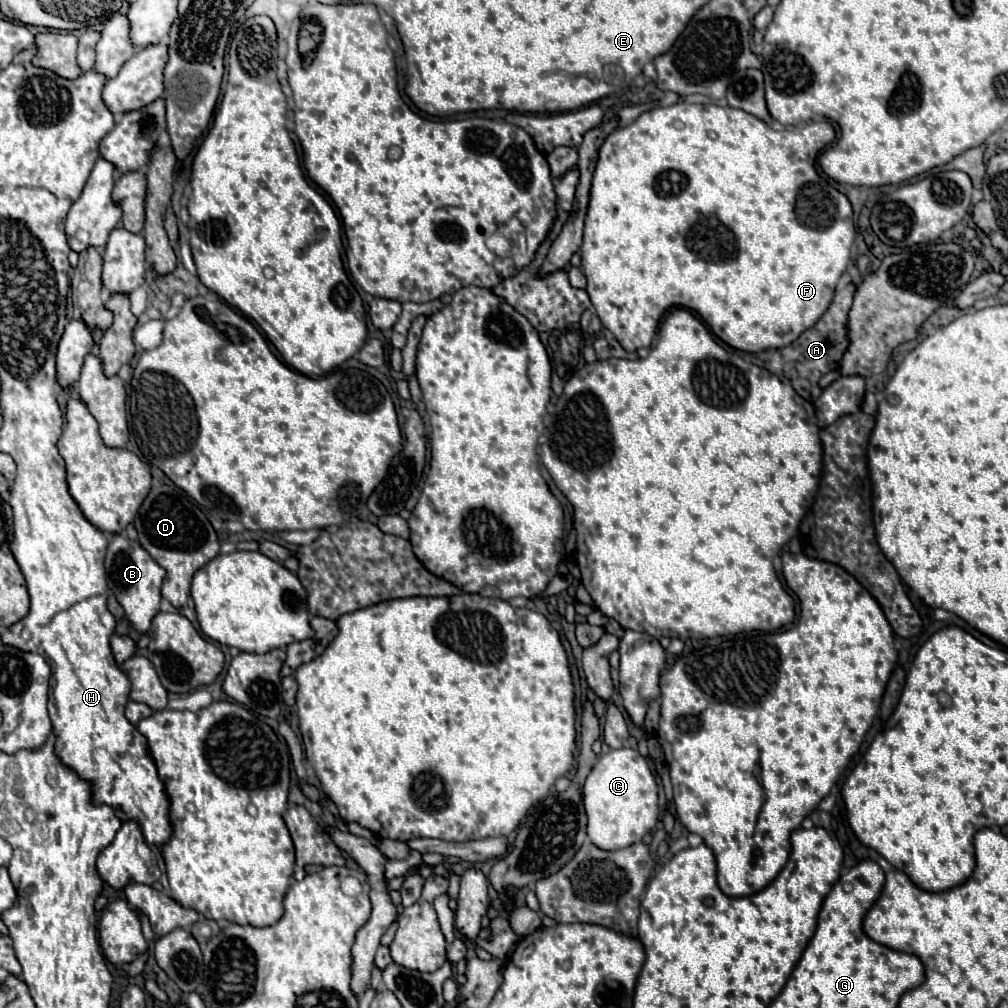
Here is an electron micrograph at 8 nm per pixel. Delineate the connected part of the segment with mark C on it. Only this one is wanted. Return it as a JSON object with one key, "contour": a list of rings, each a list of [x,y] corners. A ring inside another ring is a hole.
{"contour":[[[612,749],[600,755],[584,781],[582,797],[588,815],[588,837],[600,849],[616,851],[634,845],[658,821],[658,785],[636,749]]]}

